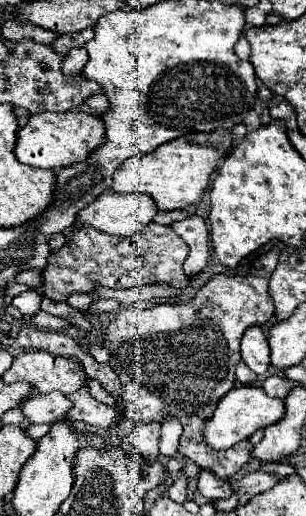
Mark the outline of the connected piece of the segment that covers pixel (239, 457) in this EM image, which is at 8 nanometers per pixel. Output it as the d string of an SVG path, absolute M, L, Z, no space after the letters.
M275 248L253 264L249 276L215 276L197 292L195 298L191 298L185 304L155 304L147 310L127 308L119 312L115 320L111 320L111 324L103 334L103 348L107 348L111 354L109 366L117 372L125 388L123 398L129 400L133 408L131 420L137 424L149 424L149 422L163 424L167 416L177 418L183 426L183 434L179 440L179 454L193 460L199 468L223 480L235 476L251 460L253 444L245 440L229 450L213 450L211 446L207 446L203 438L203 426L213 416L213 410L217 408L219 400L235 386L237 380L235 366L241 362L239 342L243 332L249 326L265 324L273 316L275 304L267 288L277 260L279 260L279 250Z

